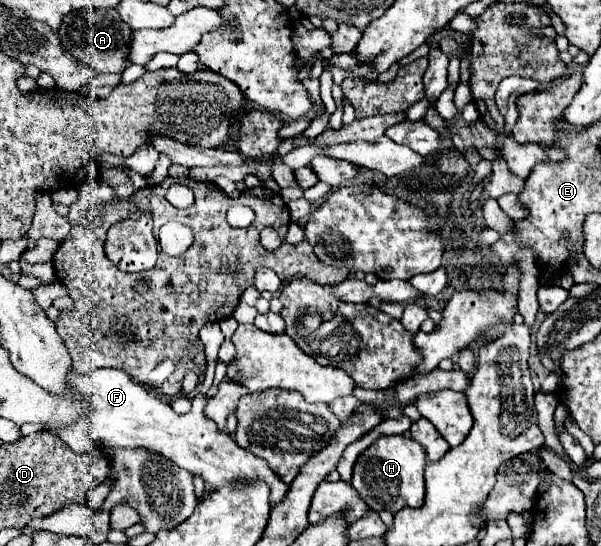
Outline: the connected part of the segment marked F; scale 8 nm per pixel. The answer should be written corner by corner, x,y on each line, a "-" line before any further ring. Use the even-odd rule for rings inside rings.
206,324
200,330
200,338
206,346
206,360
208,362
205,378
200,387
200,394
192,402
192,410
188,414
178,416
170,404
158,396
152,396
146,392
144,386
130,380
126,372
120,370
96,370
92,374
80,374
72,370
72,384
74,388
92,404
92,432
96,440
102,440
104,446
122,446
122,448
144,448
148,452
156,452
164,456
166,460
172,460
176,466
188,470
190,474
198,474
204,478
204,482
212,488
220,488
220,484
230,484
232,480
246,478
254,480
260,476
270,488
270,504
278,504
282,496
288,492
288,484
284,484
278,476
270,472
270,468
260,460
258,456
252,456
252,452
240,448
228,434
220,432
216,424
212,424
208,418
204,418
204,406
206,406
206,392
213,384
215,373
216,352
224,342
224,334
218,326

